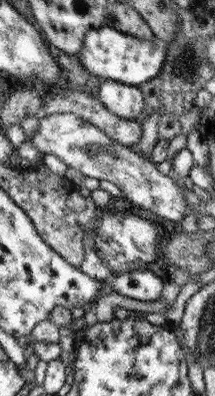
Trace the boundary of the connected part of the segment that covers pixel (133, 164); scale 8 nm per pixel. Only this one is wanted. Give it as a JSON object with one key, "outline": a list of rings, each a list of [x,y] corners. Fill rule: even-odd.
{"outline":[[[73,113],[54,114],[39,120],[36,134],[31,139],[27,137],[27,141],[31,141],[43,156],[53,152],[85,177],[113,182],[122,190],[125,199],[161,218],[178,222],[187,215],[183,189],[173,178],[159,172],[151,158],[140,154],[135,147],[125,146],[109,138],[99,128],[83,122]]]}

